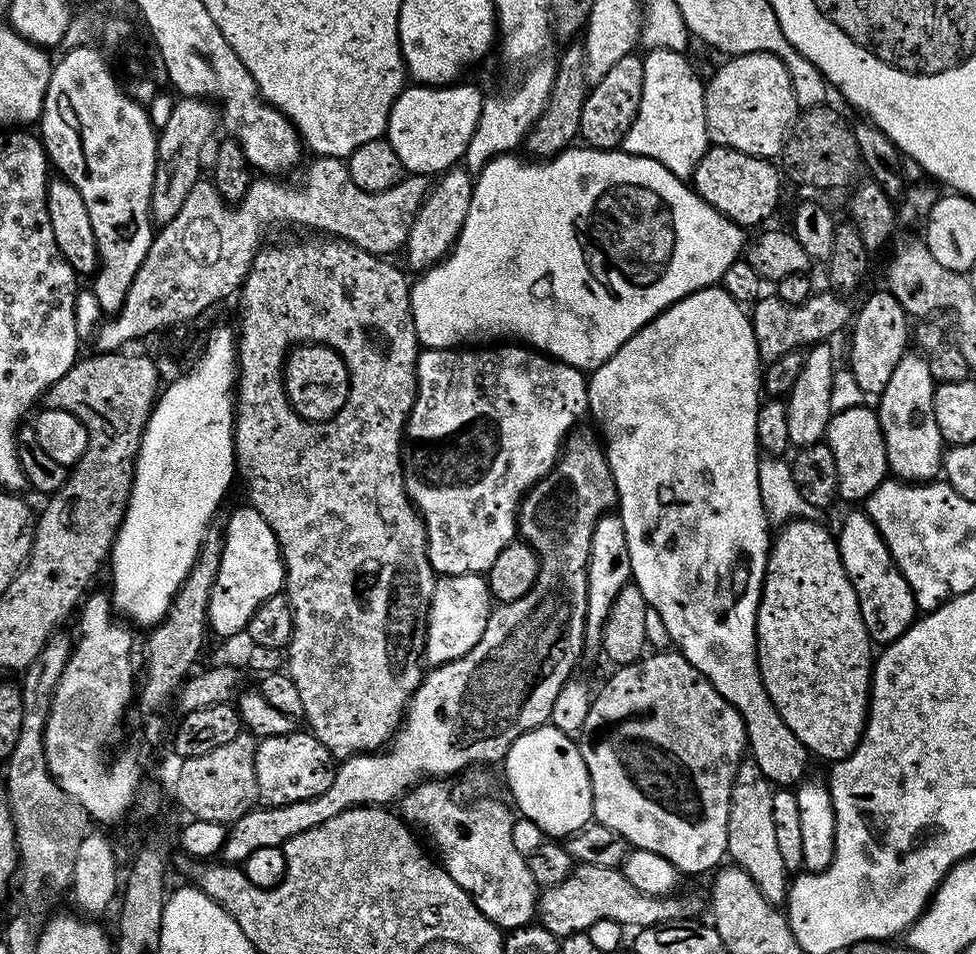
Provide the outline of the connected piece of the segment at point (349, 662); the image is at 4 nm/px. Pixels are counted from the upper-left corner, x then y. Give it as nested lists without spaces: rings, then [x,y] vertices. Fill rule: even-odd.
[[[335,238],[312,239],[316,240],[292,240],[289,244],[282,245],[281,248],[261,247],[260,251],[256,253],[256,256],[253,257],[252,264],[244,279],[244,284],[240,287],[238,293],[238,301],[240,300],[241,304],[240,332],[238,328],[238,335],[236,336],[236,363],[238,365],[238,371],[236,373],[236,387],[234,389],[234,431],[232,434],[232,443],[236,446],[235,471],[238,473],[239,479],[240,476],[244,479],[244,488],[248,491],[247,503],[254,510],[258,510],[258,514],[262,514],[262,518],[266,518],[266,526],[270,526],[270,530],[274,530],[274,538],[278,538],[280,553],[284,559],[283,591],[288,597],[289,606],[292,608],[292,637],[286,649],[286,671],[288,677],[294,682],[294,686],[298,686],[298,694],[302,698],[302,710],[304,711],[303,719],[305,721],[308,720],[309,725],[307,724],[307,727],[310,729],[312,735],[318,738],[318,742],[322,742],[322,746],[326,746],[326,750],[332,752],[333,757],[337,761],[341,761],[347,760],[350,756],[359,756],[361,752],[374,752],[383,749],[391,741],[392,737],[396,735],[396,730],[400,727],[404,714],[408,710],[408,703],[412,701],[412,695],[415,694],[416,687],[420,685],[420,681],[426,675],[426,668],[422,663],[424,660],[424,637],[428,623],[428,607],[436,589],[438,574],[432,569],[432,563],[428,557],[428,530],[424,525],[424,517],[420,515],[420,509],[413,504],[412,498],[408,494],[408,487],[404,485],[406,464],[402,459],[402,448],[400,452],[400,443],[403,442],[404,436],[406,440],[406,429],[410,424],[412,408],[416,404],[416,363],[422,351],[422,345],[416,333],[416,326],[412,317],[412,290],[410,280],[404,277],[405,269],[403,267],[401,267],[402,269],[395,268],[391,264],[393,262],[391,259],[370,254],[366,250],[354,246],[348,240],[338,240]],[[301,344],[324,344],[328,348],[333,348],[342,358],[342,362],[346,362],[346,370],[350,378],[350,394],[348,395],[348,401],[344,409],[332,420],[307,420],[306,418],[302,418],[292,409],[292,404],[288,400],[288,395],[284,389],[284,361],[288,359],[289,351]]]

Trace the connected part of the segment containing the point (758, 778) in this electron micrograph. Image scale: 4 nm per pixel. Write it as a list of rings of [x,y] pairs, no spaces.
[[[751,758],[740,761],[730,790],[730,818],[728,819],[728,850],[735,867],[746,870],[754,878],[754,886],[771,904],[783,905],[788,899],[790,869],[782,862],[778,841],[774,835],[774,784],[768,781],[761,765]]]

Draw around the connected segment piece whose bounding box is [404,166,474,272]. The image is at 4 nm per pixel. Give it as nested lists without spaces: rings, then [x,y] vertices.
[[[452,167],[436,181],[429,189],[427,198],[411,224],[410,234],[407,236],[404,247],[404,255],[406,254],[409,264],[407,264],[407,267],[410,270],[411,268],[414,269],[414,272],[423,272],[446,258],[460,236],[462,226],[465,224],[466,214],[469,213],[474,182],[471,173],[465,167]]]

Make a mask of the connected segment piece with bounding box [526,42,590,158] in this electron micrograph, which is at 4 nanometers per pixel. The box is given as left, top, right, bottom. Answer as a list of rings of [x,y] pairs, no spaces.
[[[572,42],[567,45],[561,54],[560,60],[555,61],[556,73],[552,89],[548,95],[548,105],[540,112],[540,117],[532,123],[526,137],[526,148],[528,144],[529,157],[551,158],[564,149],[573,147],[574,141],[580,134],[580,115],[584,99],[590,91],[588,71],[584,65],[584,45],[580,42]]]

